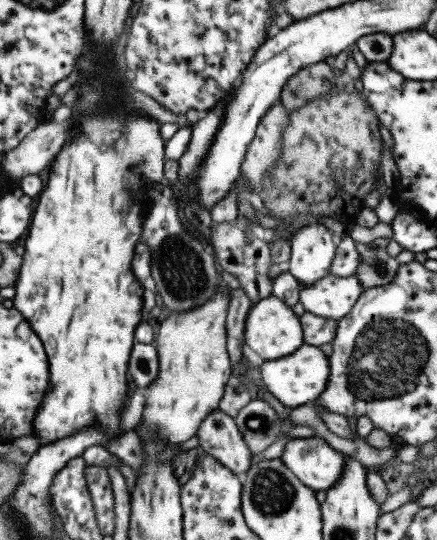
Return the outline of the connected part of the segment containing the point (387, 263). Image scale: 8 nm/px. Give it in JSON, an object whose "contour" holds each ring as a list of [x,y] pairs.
{"contour":[[[376,238],[372,242],[363,244],[357,242],[359,252],[359,265],[355,276],[359,278],[363,290],[374,286],[388,284],[396,276],[399,269],[399,261],[387,253],[390,238]]]}

